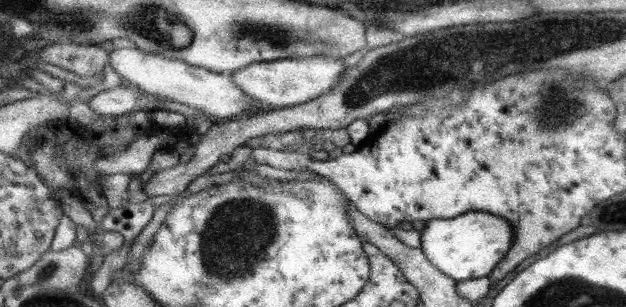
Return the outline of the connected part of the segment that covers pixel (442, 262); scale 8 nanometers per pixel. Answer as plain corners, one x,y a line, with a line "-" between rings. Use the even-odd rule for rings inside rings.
470,211
448,219
432,219
420,233
426,258
442,273
456,281
489,276
514,242
510,221
484,211

